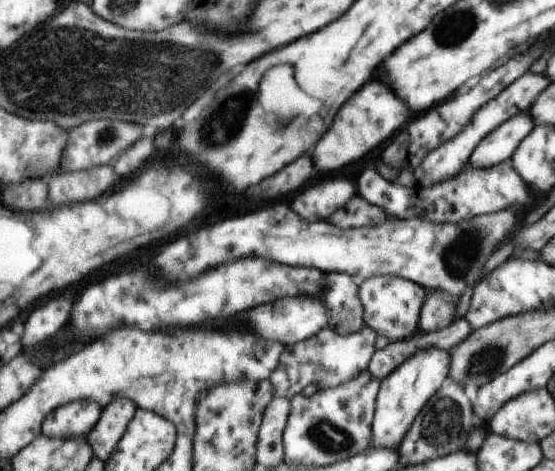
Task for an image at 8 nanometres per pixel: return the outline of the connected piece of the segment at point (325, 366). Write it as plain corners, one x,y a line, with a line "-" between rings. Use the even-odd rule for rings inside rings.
364,325
353,333
338,333
335,329
325,327
310,339
300,341
292,346
285,346
278,370
271,376
275,398
289,398
301,393
307,384
317,384
318,390
336,388
347,380
355,379
366,371
367,364
373,356
375,332

